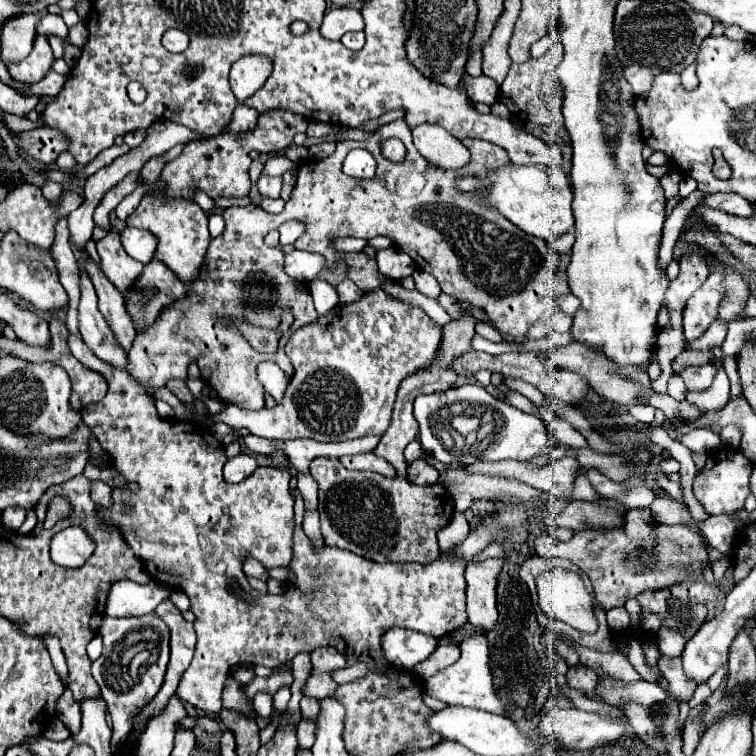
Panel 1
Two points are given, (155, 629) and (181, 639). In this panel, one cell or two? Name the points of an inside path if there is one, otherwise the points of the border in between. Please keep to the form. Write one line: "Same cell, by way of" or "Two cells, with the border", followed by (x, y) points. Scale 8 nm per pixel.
Two cells, with the border (142, 710), (154, 700), (158, 691), (162, 688), (170, 660), (169, 644), (171, 633), (164, 620), (155, 611)

